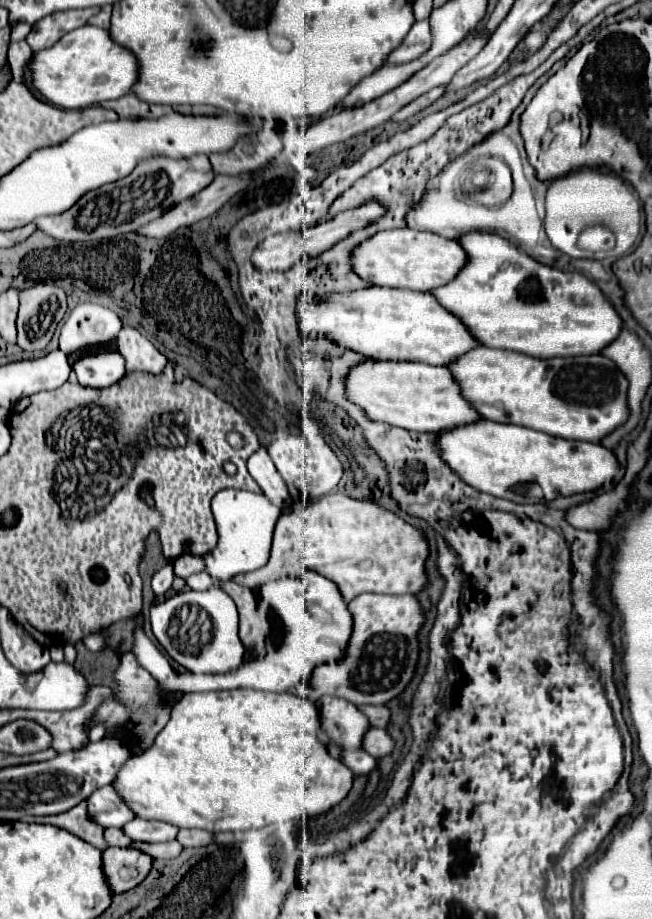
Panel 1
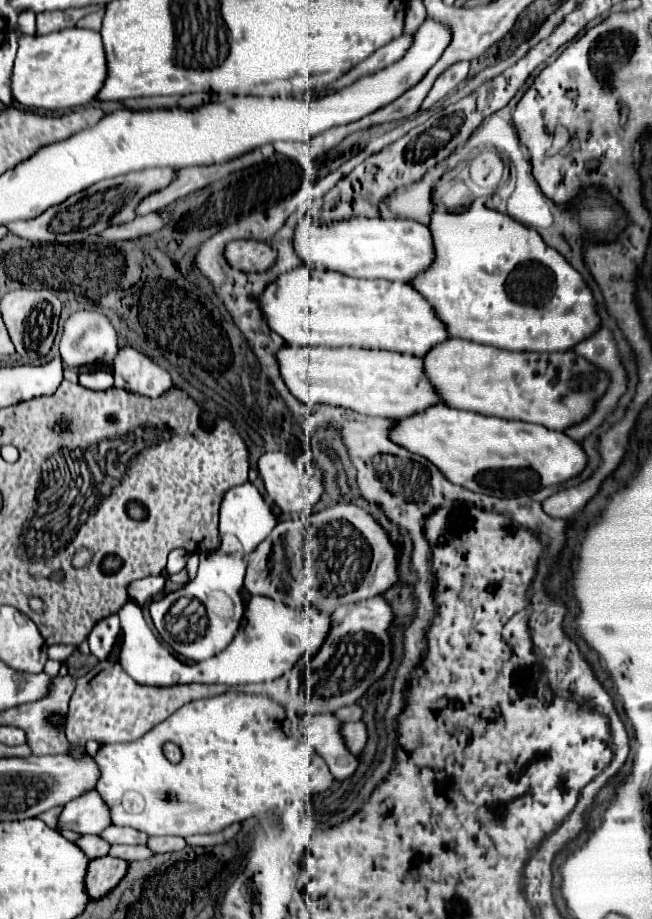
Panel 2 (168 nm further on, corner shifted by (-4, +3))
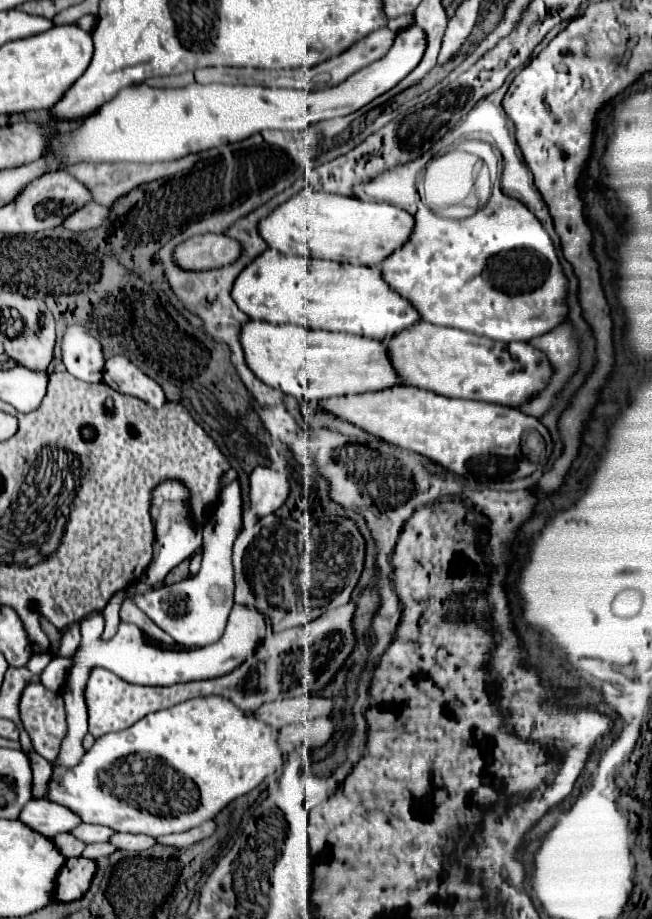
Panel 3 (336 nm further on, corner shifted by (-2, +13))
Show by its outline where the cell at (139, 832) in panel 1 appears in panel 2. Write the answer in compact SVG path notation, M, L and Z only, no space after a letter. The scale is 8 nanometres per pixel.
M108 827L100 833L108 843L126 843L126 845L140 845L140 843L146 843L148 841L148 835L138 831L138 829L132 829L132 827Z

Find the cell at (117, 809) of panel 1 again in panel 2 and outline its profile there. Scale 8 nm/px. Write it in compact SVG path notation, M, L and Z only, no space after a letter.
M94 789L88 795L82 795L80 799L64 805L64 811L60 815L60 825L82 835L100 833L104 831L104 827L112 825L108 803Z

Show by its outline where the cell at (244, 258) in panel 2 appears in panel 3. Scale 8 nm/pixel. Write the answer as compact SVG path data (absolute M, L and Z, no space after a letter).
M222 233L194 235L182 241L174 251L174 263L184 271L206 271L230 265L238 259L240 245Z

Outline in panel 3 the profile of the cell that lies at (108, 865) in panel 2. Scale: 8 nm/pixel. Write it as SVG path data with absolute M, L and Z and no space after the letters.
M84 857L66 859L66 863L62 865L56 877L56 889L52 893L54 901L64 903L64 901L80 899L88 891L94 871L96 871L94 861L86 861Z

